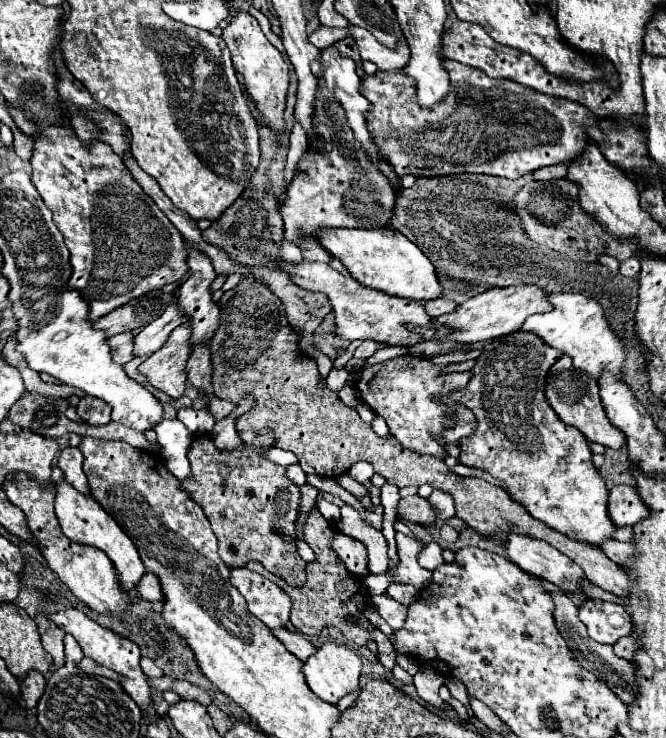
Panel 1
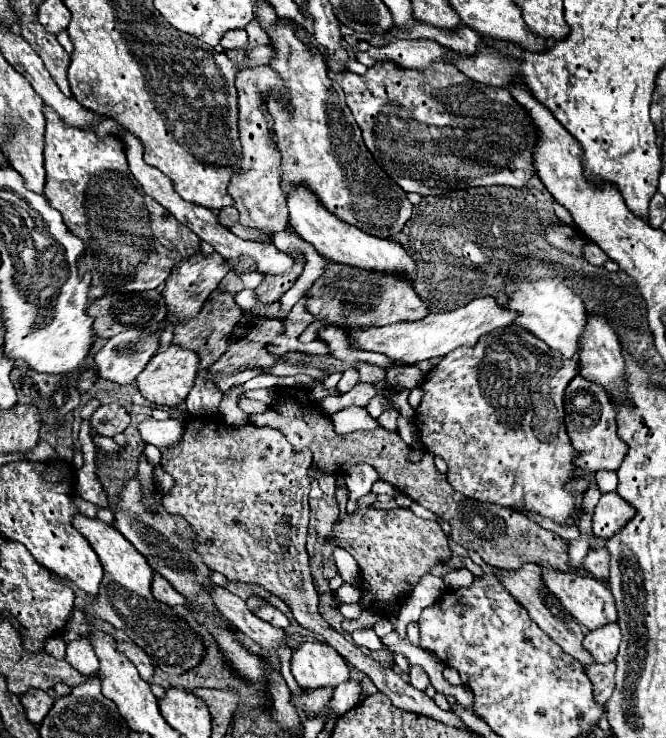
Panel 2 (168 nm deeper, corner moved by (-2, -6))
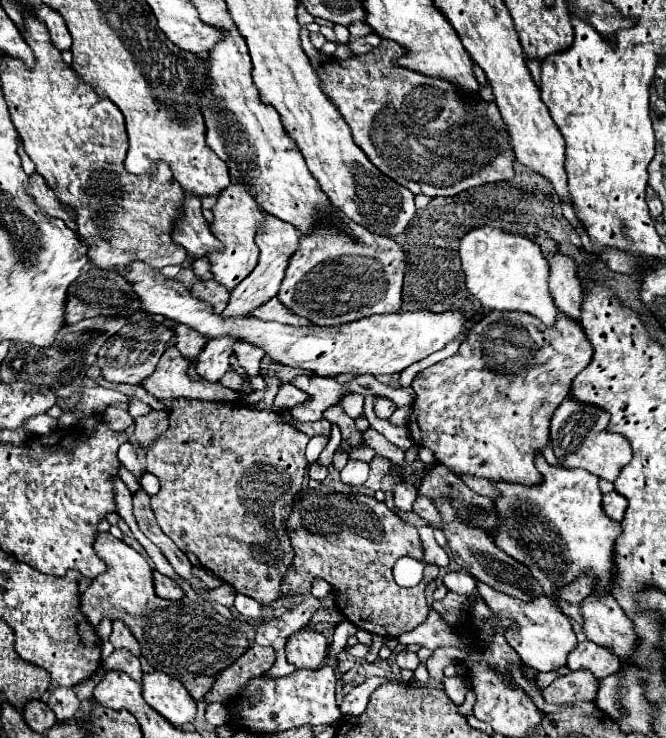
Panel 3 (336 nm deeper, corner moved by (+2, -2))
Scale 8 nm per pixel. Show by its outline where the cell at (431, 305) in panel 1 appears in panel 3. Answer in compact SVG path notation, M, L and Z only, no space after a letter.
M335 208L335 214L345 228L321 224L321 230L313 228L313 232L301 234L299 248L293 260L289 260L289 268L285 268L285 280L277 298L285 308L317 326L339 326L375 314L399 312L407 264L403 248L395 240L355 224L339 208Z

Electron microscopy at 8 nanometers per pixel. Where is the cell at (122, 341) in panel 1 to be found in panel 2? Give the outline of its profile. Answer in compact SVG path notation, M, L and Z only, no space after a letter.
M135 330L113 336L97 354L99 376L119 384L129 384L147 366L153 354L157 354L159 338L141 336Z

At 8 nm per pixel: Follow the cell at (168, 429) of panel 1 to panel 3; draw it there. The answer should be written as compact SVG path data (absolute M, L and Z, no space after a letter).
M131 398L129 400L129 414L133 416L133 418L137 418L137 416L143 416L143 414L147 414L151 408L145 404L145 402L141 402L139 398Z

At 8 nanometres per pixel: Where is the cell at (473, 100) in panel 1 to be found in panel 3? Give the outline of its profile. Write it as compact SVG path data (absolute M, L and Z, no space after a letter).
M381 40L379 46L375 46L371 52L367 54L359 54L359 56L353 56L349 60L337 60L337 58L329 58L325 60L319 68L317 68L317 76L321 80L321 90L329 96L329 100L333 100L333 104L337 106L337 110L341 112L343 120L347 120L349 128L351 128L351 134L353 134L353 142L357 142L357 146L365 152L365 156L385 174L389 176L391 180L395 180L397 184L409 188L415 196L417 194L425 194L425 196L455 196L463 190L469 190L469 188L475 188L475 186L483 186L483 184L489 184L489 182L503 182L503 180L511 180L513 178L513 160L515 160L515 152L511 148L511 142L509 142L509 134L505 132L503 124L501 124L501 114L497 110L495 104L487 104L483 100L473 100L473 102L467 102L463 98L463 94L459 90L455 90L453 84L449 84L447 80L441 80L441 78L429 78L429 76L423 76L423 74L417 74L417 72L411 72L407 68L399 68L393 64L395 58L399 58L403 52L401 46L397 46L393 40Z

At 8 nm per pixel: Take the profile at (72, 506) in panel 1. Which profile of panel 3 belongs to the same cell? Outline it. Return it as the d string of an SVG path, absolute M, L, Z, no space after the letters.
M99 534L95 548L99 558L107 564L107 570L81 594L81 612L87 616L93 628L97 628L103 616L123 620L141 644L143 656L155 670L167 672L177 680L213 676L237 662L243 652L251 648L249 628L231 628L207 616L203 610L187 606L185 602L159 598L153 588L149 562L125 542L111 534Z

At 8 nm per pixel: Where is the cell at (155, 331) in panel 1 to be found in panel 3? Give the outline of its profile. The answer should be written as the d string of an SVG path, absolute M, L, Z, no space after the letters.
M185 194L185 208L181 220L177 220L177 228L171 232L171 238L185 246L191 258L201 258L205 256L207 250L217 250L221 244L217 238L211 234L209 224L205 222L201 214L201 202L197 196Z

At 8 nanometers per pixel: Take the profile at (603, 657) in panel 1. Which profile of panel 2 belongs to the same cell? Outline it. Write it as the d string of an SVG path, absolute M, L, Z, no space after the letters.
M525 564L519 570L499 570L499 580L527 608L533 622L539 624L541 630L545 634L549 634L555 644L559 644L567 654L577 658L583 666L595 664L593 656L589 656L589 652L585 652L585 648L581 644L581 626L573 620L573 616L569 616L569 612L565 612L565 608L561 608L561 602L557 600L557 596L553 596L553 592L549 592L549 588L545 588L545 584L541 580L541 568L537 564Z

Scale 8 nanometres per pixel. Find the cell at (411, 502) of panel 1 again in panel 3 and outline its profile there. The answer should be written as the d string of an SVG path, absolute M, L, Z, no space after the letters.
M317 492L299 494L297 500L293 502L293 512L289 514L287 524L289 524L289 540L293 544L295 558L293 558L293 564L289 566L289 572L285 572L285 580L281 580L283 596L309 594L313 580L323 578L337 592L337 598L335 598L337 610L353 626L367 630L371 634L385 636L385 638L399 638L403 632L409 632L415 626L419 626L429 614L429 606L425 602L425 588L431 580L439 576L439 568L427 564L423 572L423 580L415 588L401 588L395 584L391 574L393 564L403 556L421 560L423 548L421 548L417 528L405 524L385 504L365 494L337 494L337 492L335 494L317 494Z

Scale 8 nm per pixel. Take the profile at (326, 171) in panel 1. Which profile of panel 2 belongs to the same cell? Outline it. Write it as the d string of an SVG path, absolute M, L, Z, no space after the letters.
M259 2L257 6L257 20L259 24L267 30L271 44L277 52L275 60L271 62L271 68L277 70L281 74L281 78L285 80L285 86L289 88L289 100L293 106L293 118L285 116L279 96L273 94L269 98L269 114L273 116L275 122L275 136L277 136L277 144L283 152L283 190L285 196L289 196L289 188L293 186L305 186L309 188L319 202L323 204L323 208L327 212L331 212L333 216L337 216L339 220L361 228L363 232L371 234L371 236L379 236L379 238L393 238L395 234L399 234L405 226L405 222L411 218L413 212L413 204L407 200L407 194L387 176L387 172L383 172L379 168L379 164L375 162L375 158L371 156L371 152L365 148L363 138L361 138L361 130L355 124L351 110L345 104L345 96L343 90L337 82L333 82L327 74L327 64L321 56L321 52L313 52L309 50L309 44L299 40L293 32L291 26L285 24L277 24L277 14L273 10L273 6L269 6L267 2Z

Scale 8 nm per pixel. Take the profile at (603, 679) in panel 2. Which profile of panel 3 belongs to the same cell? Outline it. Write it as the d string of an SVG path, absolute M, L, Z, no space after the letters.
M569 672L557 678L553 684L541 690L547 704L569 704L569 702L593 702L597 696L597 678L587 672Z

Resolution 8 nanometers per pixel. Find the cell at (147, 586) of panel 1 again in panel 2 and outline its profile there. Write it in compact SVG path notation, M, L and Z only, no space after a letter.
M161 574L153 576L151 592L153 592L153 598L163 602L163 604L169 604L169 606L181 606L181 604L185 604L185 598Z

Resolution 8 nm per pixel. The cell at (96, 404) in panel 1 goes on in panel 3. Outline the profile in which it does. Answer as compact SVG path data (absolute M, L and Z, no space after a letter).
M109 406L103 414L103 420L109 424L111 430L117 430L117 432L123 432L133 424L131 414L119 406Z

